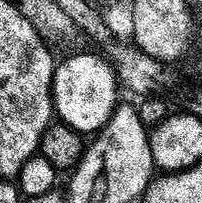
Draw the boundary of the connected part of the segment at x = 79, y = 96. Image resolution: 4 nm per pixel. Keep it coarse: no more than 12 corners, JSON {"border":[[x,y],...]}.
{"border":[[102,55],[55,70],[58,119],[98,134],[120,107],[121,85]]}

